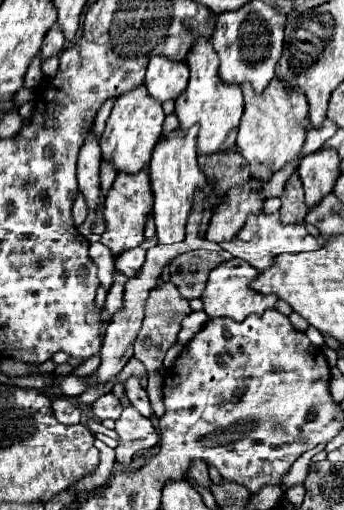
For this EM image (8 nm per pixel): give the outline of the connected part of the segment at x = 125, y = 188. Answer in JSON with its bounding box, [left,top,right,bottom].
[101,170,153,256]

